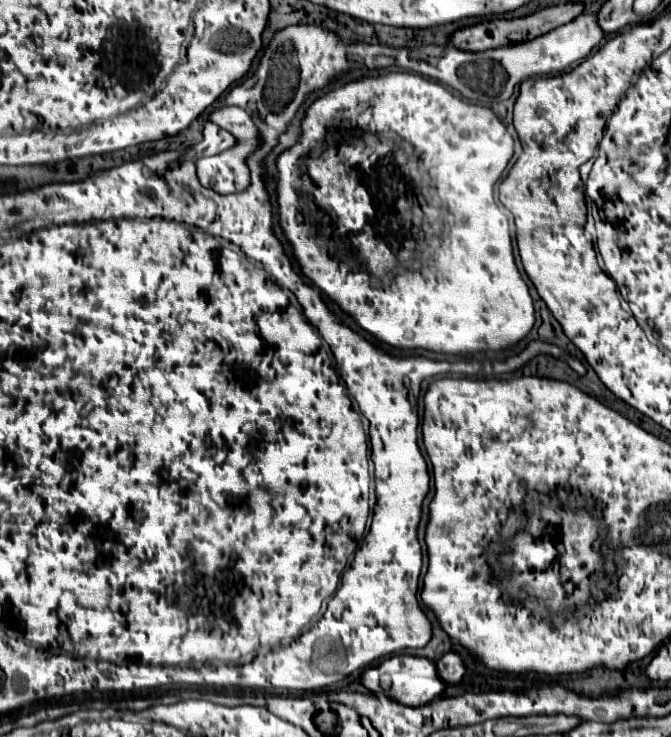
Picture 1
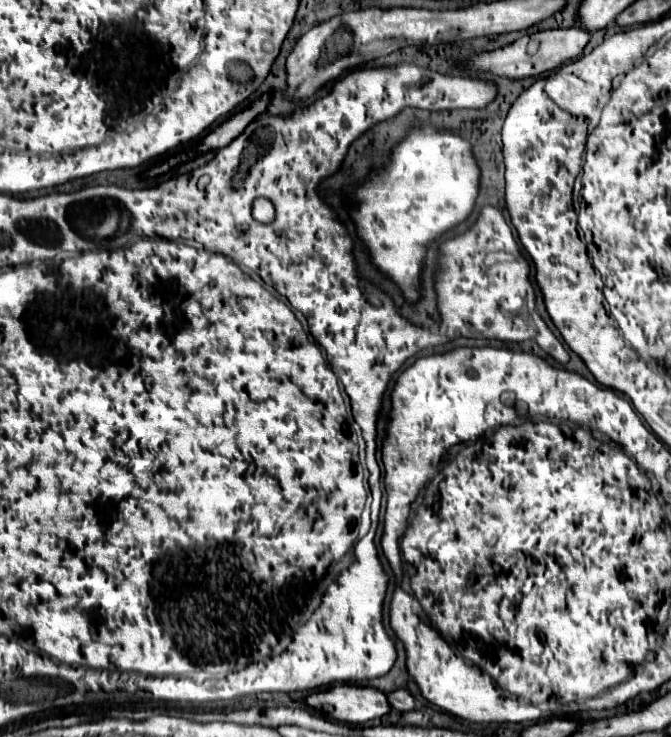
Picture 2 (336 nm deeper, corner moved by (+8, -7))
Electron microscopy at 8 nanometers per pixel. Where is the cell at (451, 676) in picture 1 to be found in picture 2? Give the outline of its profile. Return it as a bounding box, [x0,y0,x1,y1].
[386,688,414,712]

